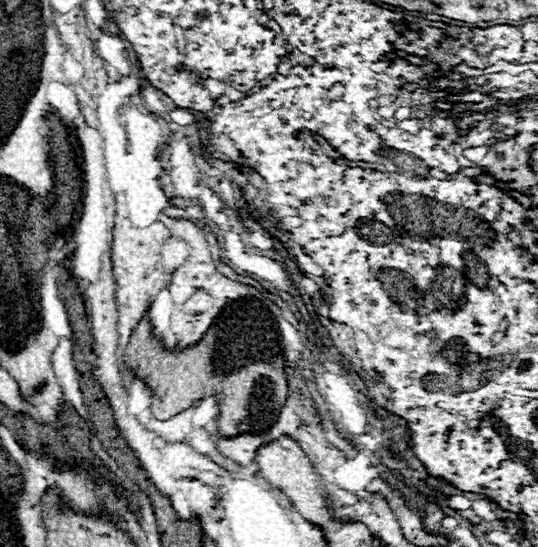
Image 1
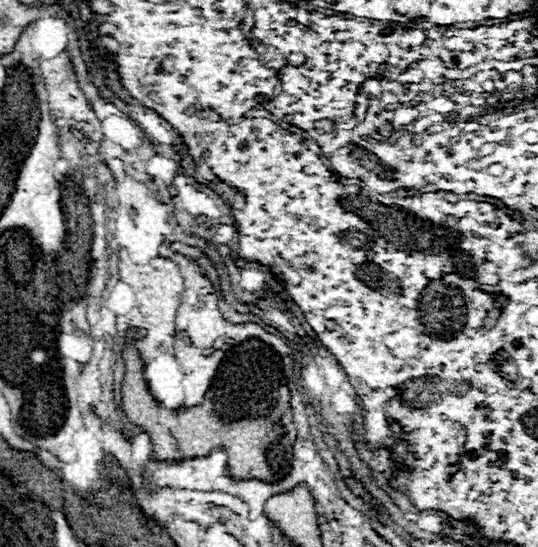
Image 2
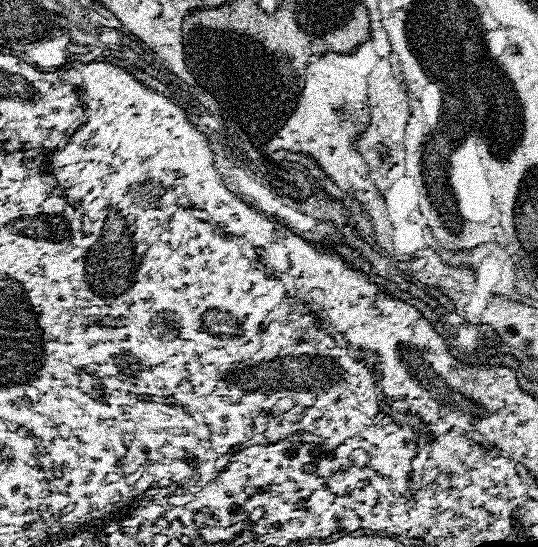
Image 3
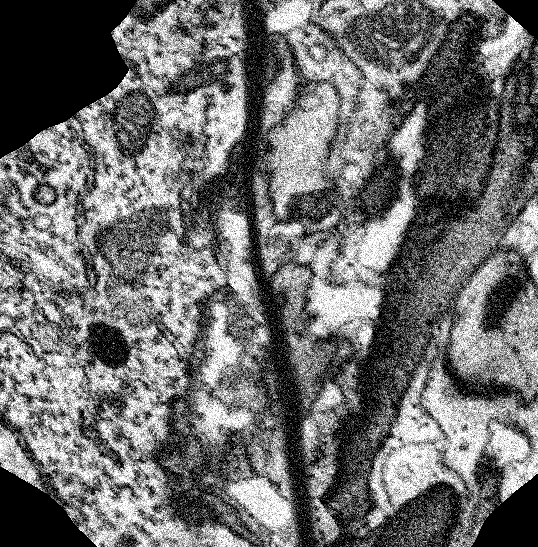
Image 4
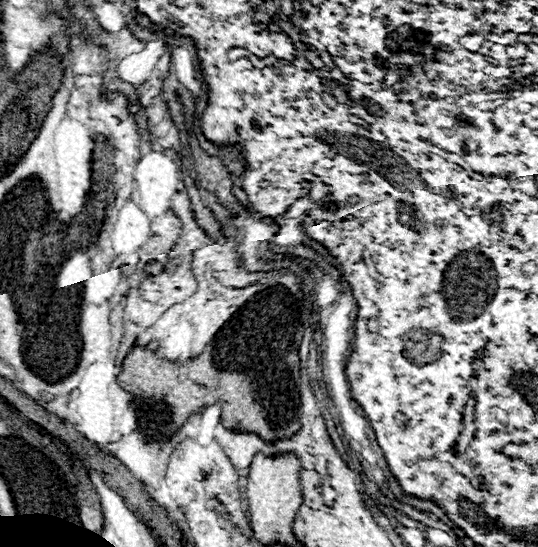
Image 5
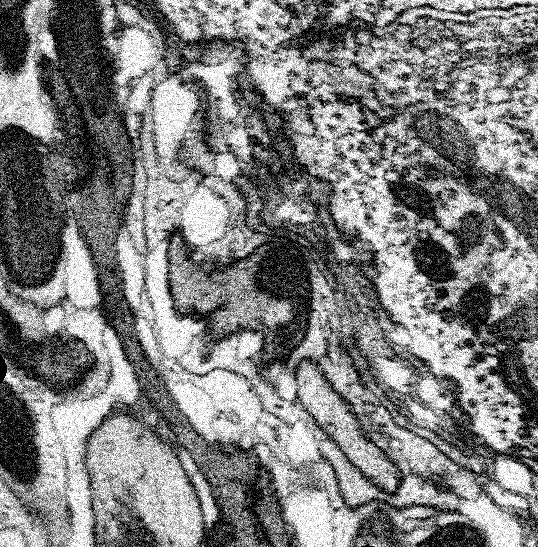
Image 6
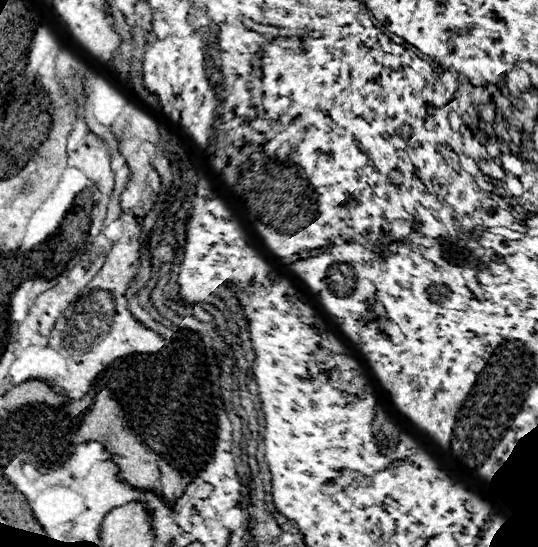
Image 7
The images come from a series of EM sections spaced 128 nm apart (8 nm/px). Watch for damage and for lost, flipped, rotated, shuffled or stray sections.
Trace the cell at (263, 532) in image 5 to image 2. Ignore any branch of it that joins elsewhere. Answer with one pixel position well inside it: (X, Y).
(295, 513)

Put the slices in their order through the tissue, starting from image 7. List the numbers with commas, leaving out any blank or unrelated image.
7, 3, 5, 2, 1, 6, 4

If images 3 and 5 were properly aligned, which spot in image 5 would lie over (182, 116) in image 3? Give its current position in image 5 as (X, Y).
(343, 396)

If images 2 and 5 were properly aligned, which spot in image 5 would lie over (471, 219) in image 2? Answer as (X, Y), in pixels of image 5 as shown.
(514, 189)

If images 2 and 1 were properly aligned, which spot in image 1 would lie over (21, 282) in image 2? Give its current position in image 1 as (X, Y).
(16, 265)

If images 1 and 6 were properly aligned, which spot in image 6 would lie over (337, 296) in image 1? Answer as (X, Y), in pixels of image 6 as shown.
(359, 251)

